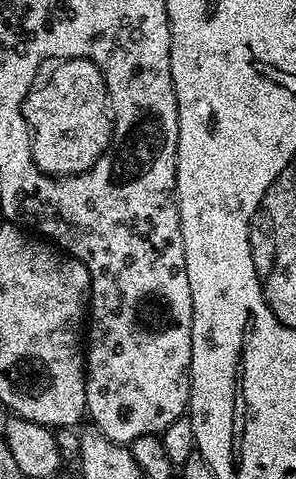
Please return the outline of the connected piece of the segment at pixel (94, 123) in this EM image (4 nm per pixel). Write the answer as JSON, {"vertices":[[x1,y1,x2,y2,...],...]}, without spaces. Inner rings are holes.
{"vertices":[[87,58,52,61,36,77,35,85,27,94,27,99,23,102,23,117,27,130,31,133,33,160,41,172,52,176,69,178,73,174,84,174,86,170,93,168,93,164,97,164,97,160,113,142,111,98,107,95,107,85,97,64,93,64]]}

